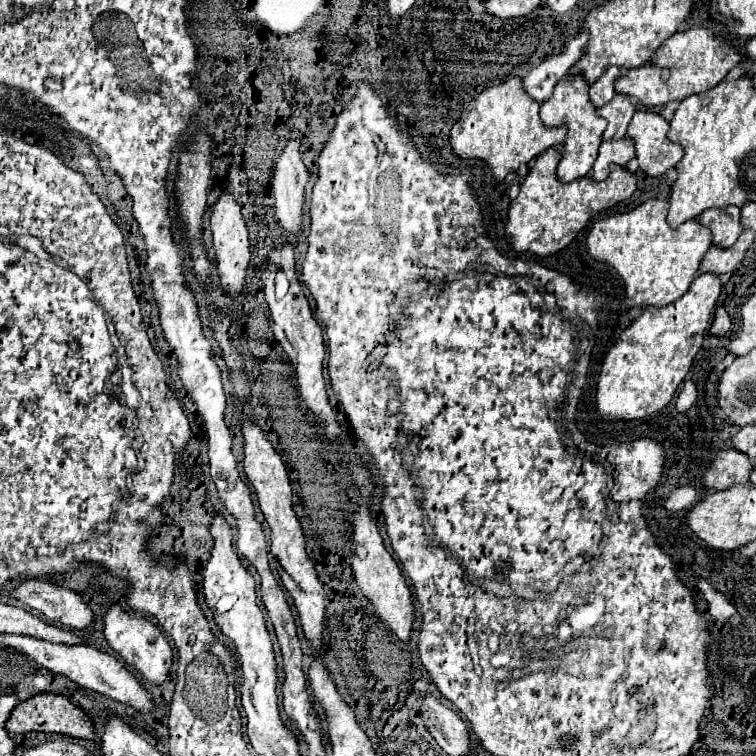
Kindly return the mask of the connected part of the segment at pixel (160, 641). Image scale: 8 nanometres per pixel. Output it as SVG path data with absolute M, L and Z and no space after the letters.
M111 606L105 614L105 638L111 644L111 648L123 658L127 668L139 674L143 682L161 686L167 682L171 664L173 664L173 652L167 642L167 638L161 634L161 630L149 622L143 616L129 616L127 612L121 610L121 606Z

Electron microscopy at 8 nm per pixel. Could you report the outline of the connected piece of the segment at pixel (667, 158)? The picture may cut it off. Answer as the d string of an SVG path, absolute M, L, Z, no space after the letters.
M637 110L627 128L627 136L635 140L639 168L649 176L665 174L685 154L679 144L673 144L667 138L667 132L669 122L653 110Z

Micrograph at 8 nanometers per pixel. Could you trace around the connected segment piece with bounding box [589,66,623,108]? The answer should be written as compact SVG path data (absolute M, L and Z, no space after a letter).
M607 68L605 72L603 72L603 76L591 86L591 90L589 90L589 98L591 98L591 102L599 108L599 106L603 106L603 104L607 104L609 100L611 100L611 96L615 94L615 80L619 78L623 74L623 70L621 68Z

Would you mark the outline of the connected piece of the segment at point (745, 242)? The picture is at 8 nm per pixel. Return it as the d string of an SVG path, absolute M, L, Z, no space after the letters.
M743 230L743 234L739 236L737 244L733 244L733 248L709 248L699 272L713 272L713 274L725 274L735 270L735 266L743 260L743 254L747 252L747 248L753 244L755 232L753 230Z

